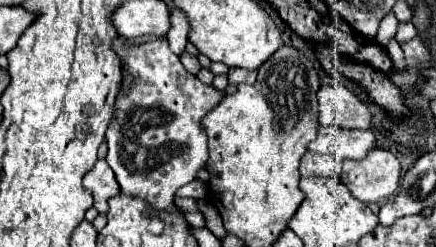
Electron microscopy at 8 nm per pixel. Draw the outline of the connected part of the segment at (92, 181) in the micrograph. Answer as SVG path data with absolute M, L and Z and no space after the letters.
M98 160L96 166L84 176L84 188L90 190L94 198L94 208L100 214L108 212L108 198L120 194L120 184L116 184L116 176L106 160Z

